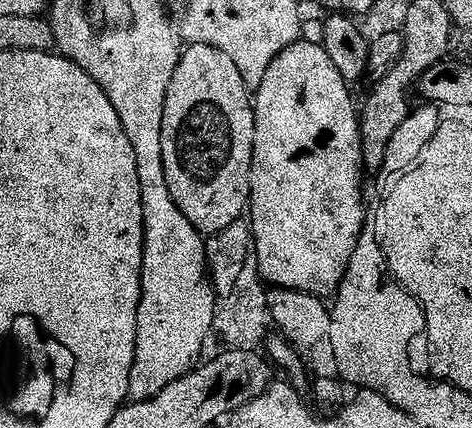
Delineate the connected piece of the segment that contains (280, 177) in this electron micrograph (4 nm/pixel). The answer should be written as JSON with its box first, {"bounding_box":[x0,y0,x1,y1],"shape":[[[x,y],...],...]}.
{"bounding_box":[249,41,367,297],"shape":[[[304,41],[293,43],[287,49],[283,49],[283,53],[279,53],[279,57],[275,57],[275,61],[271,61],[271,69],[267,69],[267,77],[263,77],[263,85],[259,85],[255,89],[255,114],[257,116],[257,124],[255,125],[255,141],[253,142],[253,168],[250,173],[250,197],[249,207],[251,208],[251,215],[253,211],[253,219],[251,218],[251,228],[253,233],[254,249],[257,250],[258,257],[258,271],[261,278],[266,284],[273,287],[286,287],[292,291],[305,291],[308,295],[315,295],[318,297],[325,297],[336,292],[337,288],[341,286],[345,279],[345,271],[349,267],[351,257],[357,248],[357,242],[361,236],[361,230],[365,228],[365,221],[367,218],[367,207],[365,211],[365,195],[361,192],[361,175],[363,176],[363,153],[361,152],[361,120],[359,118],[358,108],[353,108],[353,95],[350,84],[345,82],[345,78],[339,73],[339,69],[335,69],[335,65],[331,61],[331,57],[327,57],[325,48],[319,44],[309,44]]]}

